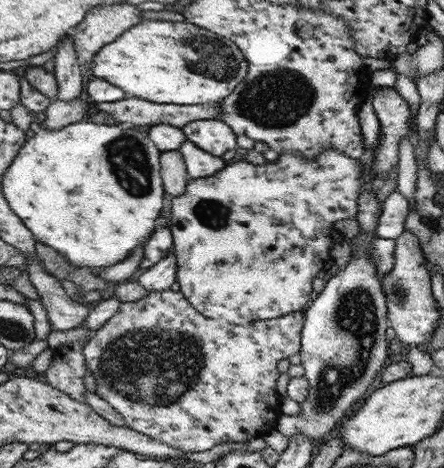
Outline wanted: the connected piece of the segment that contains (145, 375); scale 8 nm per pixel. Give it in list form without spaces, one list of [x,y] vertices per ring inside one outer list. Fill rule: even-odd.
[[[167,289],[164,291],[149,292],[147,297],[139,301],[122,303],[115,315],[100,329],[93,331],[89,342],[85,345],[85,359],[87,367],[95,378],[96,394],[110,403],[120,413],[127,424],[128,429],[141,433],[155,441],[170,445],[181,451],[207,451],[217,443],[246,442],[252,438],[264,437],[277,429],[279,413],[279,395],[275,393],[275,377],[279,377],[279,371],[275,373],[275,363],[281,359],[288,359],[291,353],[301,353],[302,329],[305,327],[305,314],[303,311],[289,313],[285,316],[250,323],[235,325],[225,317],[207,317],[207,313],[199,313],[195,305],[191,305],[191,297],[187,293],[180,293]]]

